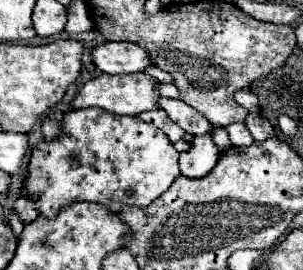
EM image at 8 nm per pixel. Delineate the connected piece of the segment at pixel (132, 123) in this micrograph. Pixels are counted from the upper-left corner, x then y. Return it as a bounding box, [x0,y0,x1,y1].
[20,107,180,217]

